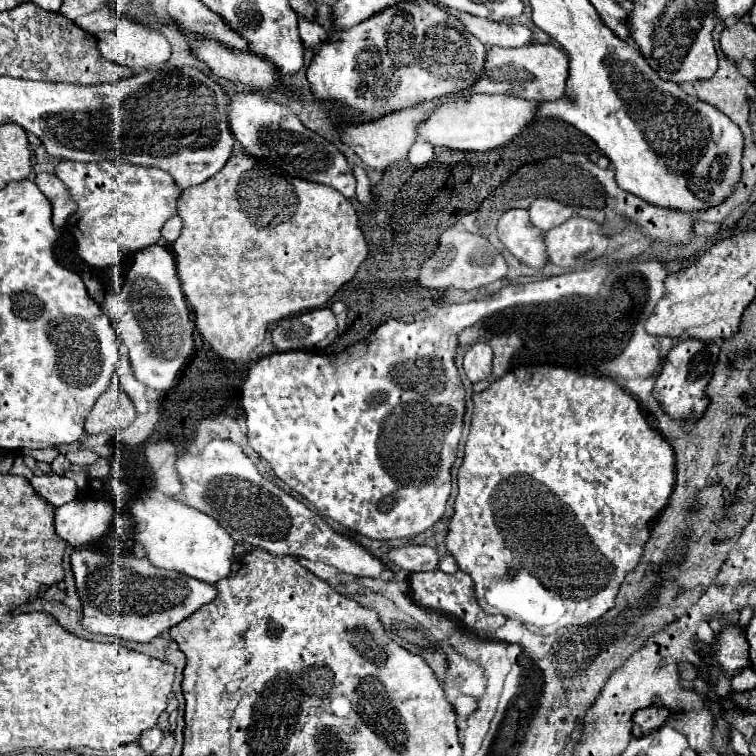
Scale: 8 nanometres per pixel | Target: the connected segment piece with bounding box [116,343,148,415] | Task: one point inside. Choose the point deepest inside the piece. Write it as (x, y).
(134, 388)

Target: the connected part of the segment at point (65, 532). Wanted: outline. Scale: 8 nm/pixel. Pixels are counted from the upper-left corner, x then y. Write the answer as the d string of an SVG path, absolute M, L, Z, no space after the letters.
M76 499L68 505L56 507L58 535L70 545L78 547L102 537L114 519L110 501L84 501Z

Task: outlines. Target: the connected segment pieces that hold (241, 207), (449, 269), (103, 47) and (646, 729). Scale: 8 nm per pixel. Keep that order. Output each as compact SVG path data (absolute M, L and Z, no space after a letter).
M234 151L234 155L230 157L230 161L224 165L224 169L220 173L216 173L212 179L208 179L200 185L188 187L182 193L182 197L180 197L180 217L182 217L182 233L172 243L172 251L174 251L174 257L176 257L176 273L178 273L178 279L182 283L182 291L186 295L186 301L194 309L194 323L196 323L202 339L206 343L210 343L210 347L220 357L230 359L230 361L248 361L252 349L258 347L264 341L264 335L266 335L266 329L268 329L270 323L280 321L280 319L284 319L292 313L324 307L330 301L330 297L346 281L350 281L354 277L358 265L368 255L364 235L358 227L358 215L356 215L350 199L346 199L340 191L336 191L328 185L306 181L306 179L300 179L300 177L292 177L288 173L276 173L276 171L262 169L258 165L258 161L254 159L254 155L248 155L244 151Z
M448 227L440 235L440 243L436 253L426 259L420 267L416 283L424 289L446 291L446 289L460 289L460 291L474 291L484 285L490 285L498 279L506 277L506 263L500 251L486 239L468 231L458 231L456 227Z
M124 17L112 33L98 35L100 53L134 71L156 69L170 59L170 45L160 29L144 29Z
M646 707L634 713L634 723L642 729L642 733L650 733L652 729L662 727L670 719L670 709L666 707Z

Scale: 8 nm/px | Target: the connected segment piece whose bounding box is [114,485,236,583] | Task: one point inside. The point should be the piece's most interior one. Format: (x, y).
(177, 537)

